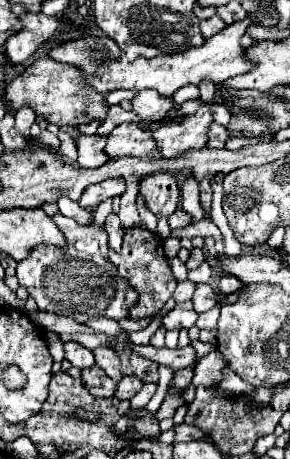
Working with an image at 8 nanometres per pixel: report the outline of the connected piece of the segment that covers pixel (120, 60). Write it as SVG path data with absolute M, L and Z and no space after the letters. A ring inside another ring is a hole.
M246 18L242 22L226 26L222 32L214 34L210 40L204 40L204 44L200 48L188 48L186 52L180 52L180 54L156 56L152 60L138 56L136 60L128 62L126 56L124 56L124 50L118 48L118 44L108 36L100 36L100 38L86 36L86 38L80 38L80 40L54 44L48 52L48 56L58 60L58 62L66 62L66 64L80 68L84 72L86 84L90 88L94 88L96 92L112 92L112 90L140 92L144 88L154 88L162 96L172 96L178 88L182 88L186 84L198 86L204 80L220 84L226 78L248 72L252 68L252 64L246 60L244 48L240 46L238 40L250 24L252 24L252 20Z

